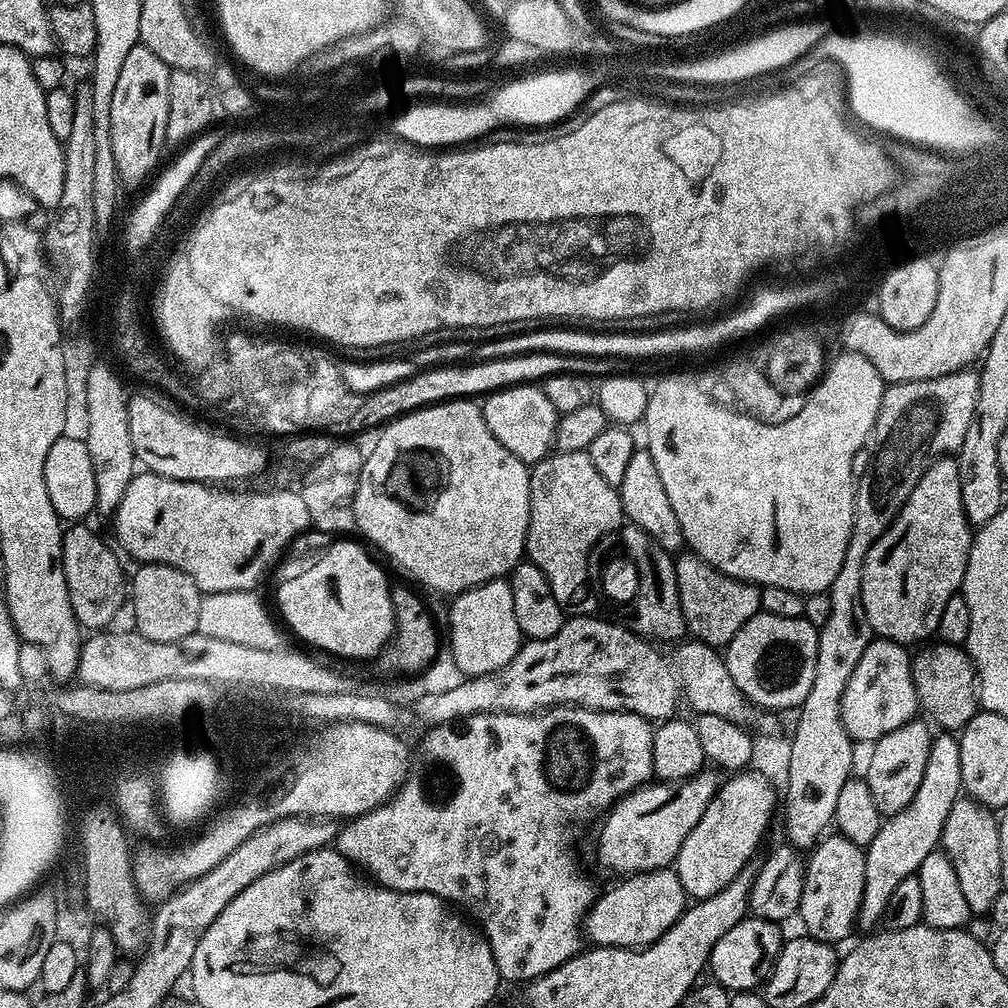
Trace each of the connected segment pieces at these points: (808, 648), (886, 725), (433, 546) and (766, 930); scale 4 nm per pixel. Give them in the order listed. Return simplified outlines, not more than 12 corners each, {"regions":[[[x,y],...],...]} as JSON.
{"regions":[[[759,611],[723,658],[753,705],[792,708],[814,686],[820,633]],[[874,638],[840,699],[853,741],[917,719],[909,649]],[[468,398],[389,420],[359,534],[436,592],[526,552],[530,468]],[[745,918],[718,938],[711,979],[759,989],[774,970],[781,925]]]}

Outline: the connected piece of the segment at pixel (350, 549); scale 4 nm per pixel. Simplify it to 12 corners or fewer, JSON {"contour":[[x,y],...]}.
{"contour":[[348,538],[276,596],[332,656],[367,660],[396,630],[384,572]]}

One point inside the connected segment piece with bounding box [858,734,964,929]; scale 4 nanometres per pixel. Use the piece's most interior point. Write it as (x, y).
(906, 836)

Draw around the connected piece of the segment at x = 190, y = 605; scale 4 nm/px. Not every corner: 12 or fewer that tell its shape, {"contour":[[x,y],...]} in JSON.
{"contour":[[143,564],[130,582],[135,629],[154,642],[197,631],[200,588]]}

